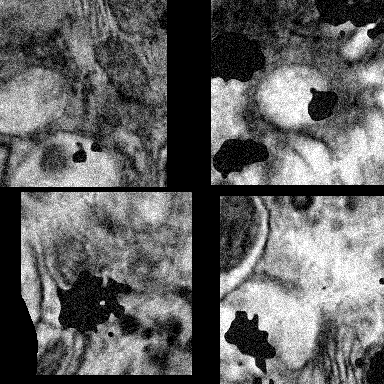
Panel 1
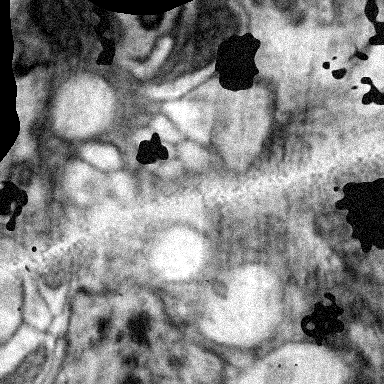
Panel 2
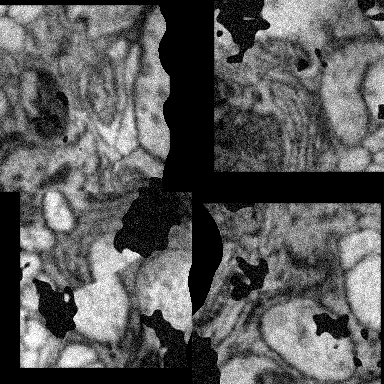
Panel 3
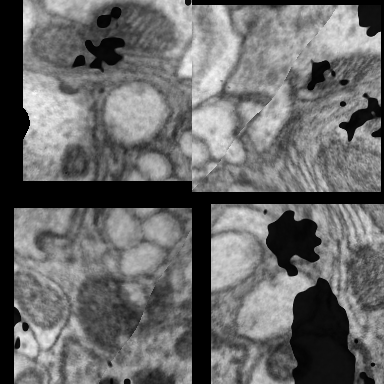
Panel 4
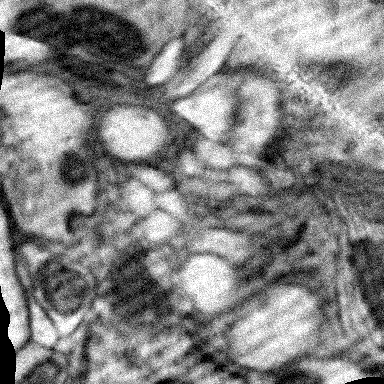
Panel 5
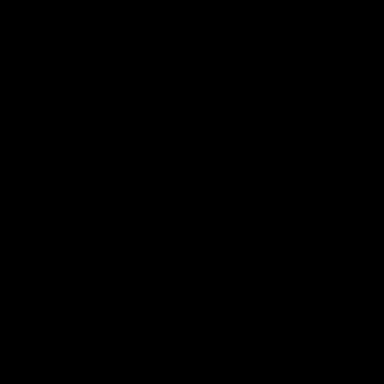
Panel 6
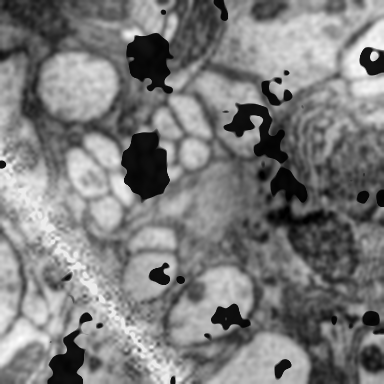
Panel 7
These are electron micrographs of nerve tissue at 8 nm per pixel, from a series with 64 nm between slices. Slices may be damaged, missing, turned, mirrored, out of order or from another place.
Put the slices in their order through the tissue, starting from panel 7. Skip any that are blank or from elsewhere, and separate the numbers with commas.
7, 2, 1, 3, 5, 4

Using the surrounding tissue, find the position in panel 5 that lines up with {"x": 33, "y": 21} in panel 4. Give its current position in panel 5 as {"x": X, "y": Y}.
{"x": 22, "y": 4}

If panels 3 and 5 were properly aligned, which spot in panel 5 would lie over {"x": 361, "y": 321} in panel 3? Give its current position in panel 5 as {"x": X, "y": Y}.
{"x": 218, "y": 305}

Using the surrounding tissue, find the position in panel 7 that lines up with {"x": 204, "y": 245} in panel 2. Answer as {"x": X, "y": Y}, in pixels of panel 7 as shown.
{"x": 179, "y": 260}

